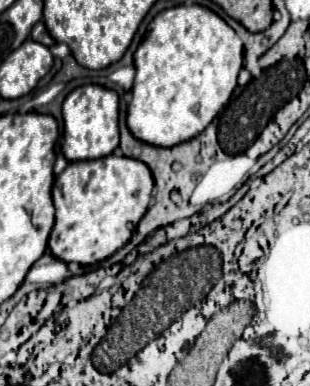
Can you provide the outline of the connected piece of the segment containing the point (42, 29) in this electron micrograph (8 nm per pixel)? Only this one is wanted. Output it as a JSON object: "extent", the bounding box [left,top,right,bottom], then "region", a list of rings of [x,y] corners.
{"extent":[30,22,56,48],"region":[[[38,22],[38,24],[32,28],[32,36],[30,36],[30,38],[36,40],[36,42],[40,42],[40,44],[44,44],[44,46],[48,46],[48,48],[52,48],[52,46],[56,44],[56,40],[50,36],[50,32],[48,32],[48,28],[46,28],[44,22]]]}

